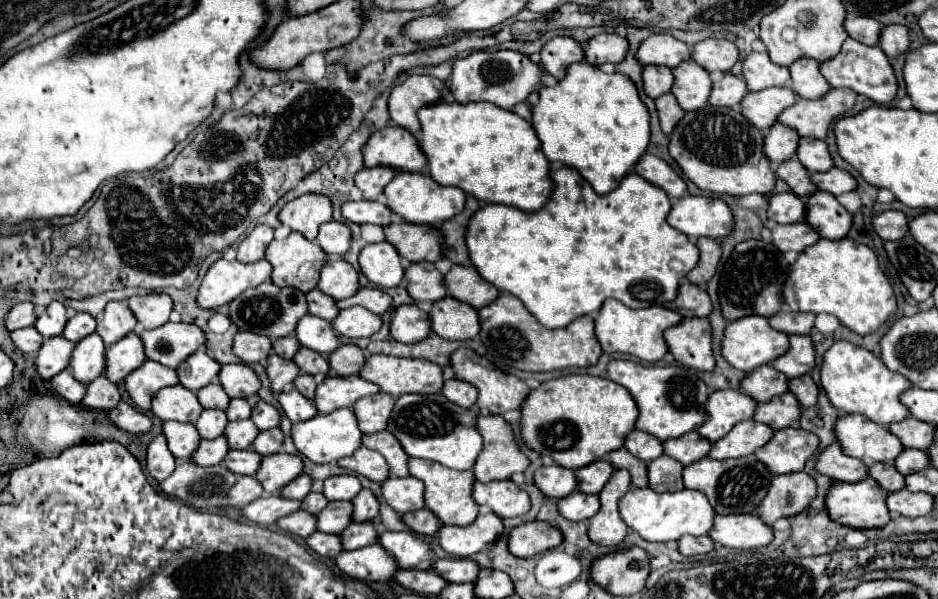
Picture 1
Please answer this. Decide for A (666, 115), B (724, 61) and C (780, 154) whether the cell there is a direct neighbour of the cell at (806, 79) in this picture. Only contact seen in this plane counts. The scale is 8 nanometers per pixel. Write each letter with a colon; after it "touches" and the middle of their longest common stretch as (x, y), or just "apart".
A: apart
B: apart
C: apart

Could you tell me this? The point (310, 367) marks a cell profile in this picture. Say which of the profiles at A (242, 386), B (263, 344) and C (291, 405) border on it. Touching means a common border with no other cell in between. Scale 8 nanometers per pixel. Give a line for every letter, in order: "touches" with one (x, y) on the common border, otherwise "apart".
A: apart
B: apart
C: apart

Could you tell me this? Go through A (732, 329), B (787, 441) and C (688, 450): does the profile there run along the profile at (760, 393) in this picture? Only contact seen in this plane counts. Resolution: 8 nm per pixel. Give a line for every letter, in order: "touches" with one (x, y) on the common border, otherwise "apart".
A: touches (757, 367)
B: apart
C: apart

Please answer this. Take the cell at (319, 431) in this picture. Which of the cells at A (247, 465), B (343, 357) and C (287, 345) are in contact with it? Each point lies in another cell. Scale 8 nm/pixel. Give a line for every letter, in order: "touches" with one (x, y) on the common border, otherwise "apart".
A: apart
B: apart
C: apart

